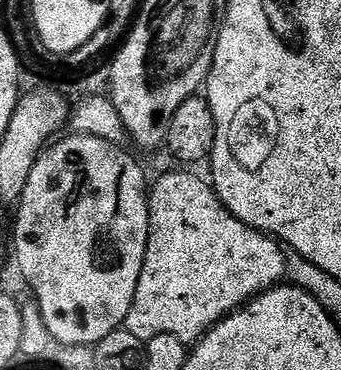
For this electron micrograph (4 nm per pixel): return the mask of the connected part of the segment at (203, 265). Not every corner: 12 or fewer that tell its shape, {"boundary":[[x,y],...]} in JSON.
{"boundary":[[186,172],[148,192],[124,325],[201,340],[275,287],[279,241]]}

